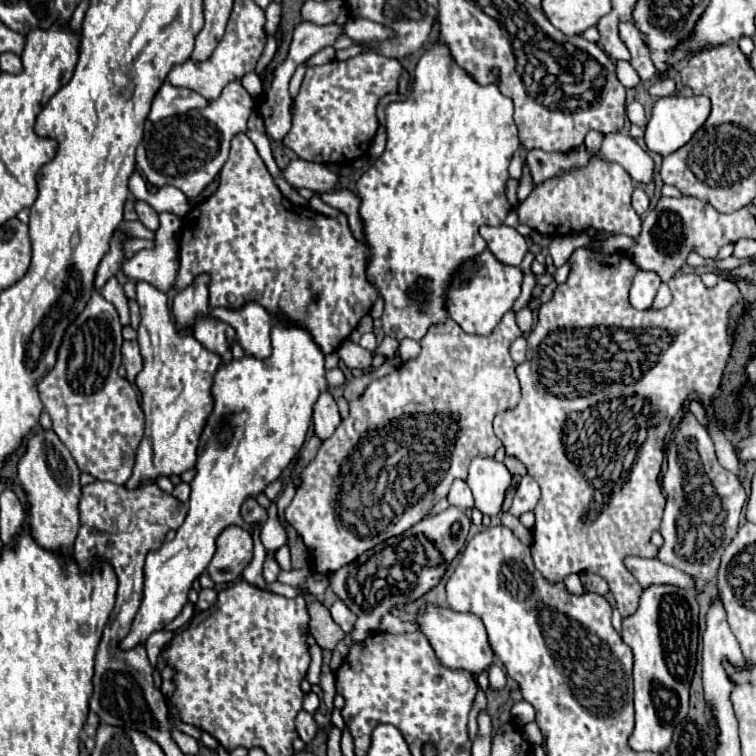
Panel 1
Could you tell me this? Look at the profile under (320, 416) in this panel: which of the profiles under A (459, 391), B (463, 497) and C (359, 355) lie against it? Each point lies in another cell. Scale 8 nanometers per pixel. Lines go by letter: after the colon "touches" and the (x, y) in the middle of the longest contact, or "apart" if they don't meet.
A: touches (333, 431)
B: apart
C: apart

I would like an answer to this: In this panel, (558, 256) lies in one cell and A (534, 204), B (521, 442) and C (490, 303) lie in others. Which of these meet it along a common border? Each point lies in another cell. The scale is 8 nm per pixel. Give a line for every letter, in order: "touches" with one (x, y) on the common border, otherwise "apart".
A: touches (567, 234)
B: touches (577, 247)
C: apart

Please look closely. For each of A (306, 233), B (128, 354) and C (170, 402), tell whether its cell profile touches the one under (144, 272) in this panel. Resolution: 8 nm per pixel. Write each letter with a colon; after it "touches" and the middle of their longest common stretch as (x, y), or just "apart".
A: touches (178, 252)
B: apart
C: touches (151, 284)

